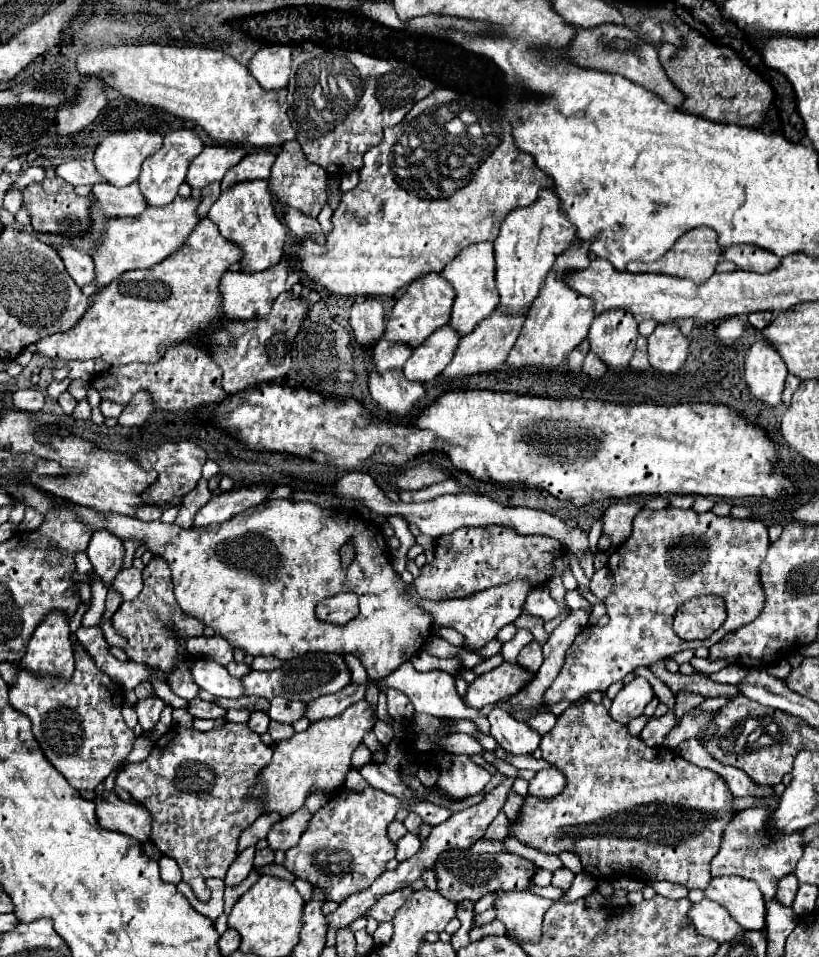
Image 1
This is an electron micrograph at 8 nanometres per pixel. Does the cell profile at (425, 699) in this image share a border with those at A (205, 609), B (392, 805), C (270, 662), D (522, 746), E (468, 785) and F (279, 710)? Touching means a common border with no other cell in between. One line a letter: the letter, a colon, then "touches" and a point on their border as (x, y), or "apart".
A: touches (395, 669)
B: apart
C: apart
D: touches (489, 724)
E: apart
F: apart

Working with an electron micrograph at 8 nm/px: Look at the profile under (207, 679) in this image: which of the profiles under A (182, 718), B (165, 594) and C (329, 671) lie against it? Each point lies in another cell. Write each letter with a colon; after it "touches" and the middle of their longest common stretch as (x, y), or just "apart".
A: apart
B: touches (191, 675)
C: touches (242, 687)

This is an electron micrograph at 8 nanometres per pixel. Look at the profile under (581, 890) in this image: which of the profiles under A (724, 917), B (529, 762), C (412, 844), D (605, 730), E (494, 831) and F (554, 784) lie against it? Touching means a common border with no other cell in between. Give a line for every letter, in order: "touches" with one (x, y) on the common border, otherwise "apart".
A: apart
B: apart
C: apart
D: touches (590, 874)
E: apart
F: apart

